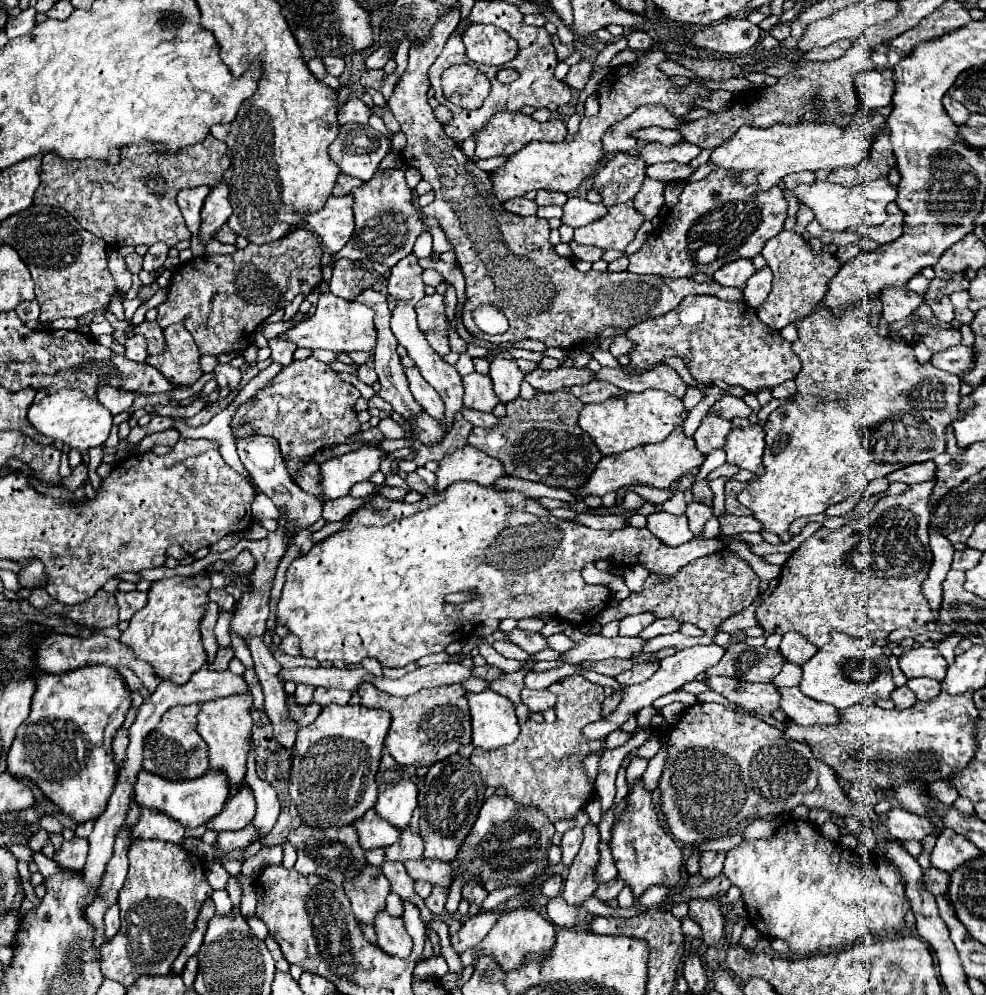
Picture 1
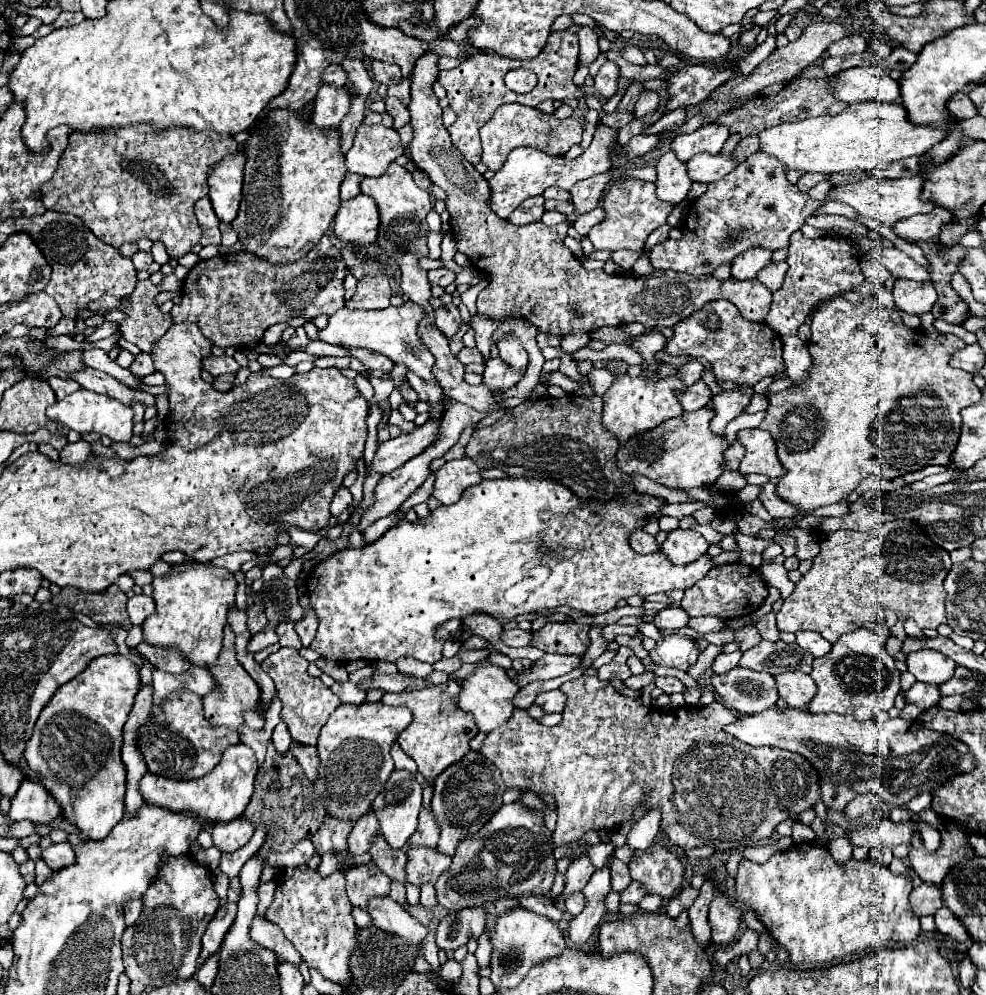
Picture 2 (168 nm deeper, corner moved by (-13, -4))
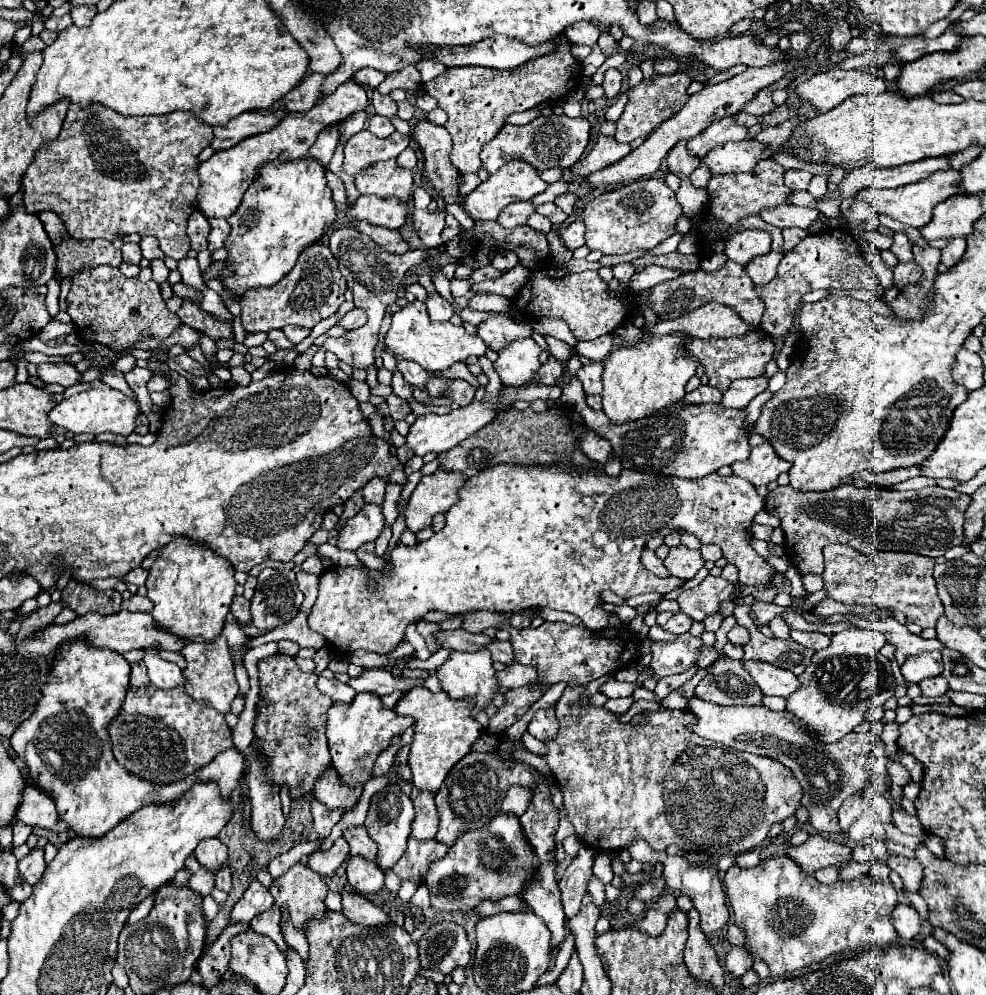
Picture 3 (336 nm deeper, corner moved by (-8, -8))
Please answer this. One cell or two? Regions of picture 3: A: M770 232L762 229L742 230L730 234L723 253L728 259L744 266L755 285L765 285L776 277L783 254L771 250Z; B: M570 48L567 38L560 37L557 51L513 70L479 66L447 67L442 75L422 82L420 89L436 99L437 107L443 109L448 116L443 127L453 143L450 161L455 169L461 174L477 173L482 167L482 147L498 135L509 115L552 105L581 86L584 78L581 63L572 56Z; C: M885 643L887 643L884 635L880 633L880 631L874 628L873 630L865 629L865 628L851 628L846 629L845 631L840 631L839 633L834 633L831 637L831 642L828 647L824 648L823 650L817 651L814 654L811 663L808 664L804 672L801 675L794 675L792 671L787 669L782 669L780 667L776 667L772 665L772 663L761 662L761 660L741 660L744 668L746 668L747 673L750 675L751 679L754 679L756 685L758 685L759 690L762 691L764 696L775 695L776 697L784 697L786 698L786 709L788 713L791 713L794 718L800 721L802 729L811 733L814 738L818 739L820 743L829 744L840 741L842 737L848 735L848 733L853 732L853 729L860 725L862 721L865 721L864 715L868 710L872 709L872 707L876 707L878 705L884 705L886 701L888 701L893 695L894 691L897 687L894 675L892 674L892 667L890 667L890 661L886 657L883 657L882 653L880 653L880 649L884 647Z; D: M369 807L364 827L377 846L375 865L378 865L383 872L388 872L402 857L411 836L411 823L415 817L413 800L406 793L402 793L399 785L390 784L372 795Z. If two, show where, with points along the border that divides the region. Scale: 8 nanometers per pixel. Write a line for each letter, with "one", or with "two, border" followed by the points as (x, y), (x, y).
A: two, border (771, 250), (757, 256), (755, 255), (745, 266)
B: one
C: two, border (798, 676), (799, 685), (786, 698)
D: one

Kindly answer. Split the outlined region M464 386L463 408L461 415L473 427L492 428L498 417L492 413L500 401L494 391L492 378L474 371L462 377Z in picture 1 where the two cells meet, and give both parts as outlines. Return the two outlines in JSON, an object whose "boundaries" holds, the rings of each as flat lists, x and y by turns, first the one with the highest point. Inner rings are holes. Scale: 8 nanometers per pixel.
{"boundaries":[[[474,371,462,377,464,386,463,407,492,412,500,401,494,391,492,378]],[[463,407,461,415,464,419,472,424,473,427,492,428,498,423,498,417,495,417,492,412,478,411,478,409,471,409]]]}

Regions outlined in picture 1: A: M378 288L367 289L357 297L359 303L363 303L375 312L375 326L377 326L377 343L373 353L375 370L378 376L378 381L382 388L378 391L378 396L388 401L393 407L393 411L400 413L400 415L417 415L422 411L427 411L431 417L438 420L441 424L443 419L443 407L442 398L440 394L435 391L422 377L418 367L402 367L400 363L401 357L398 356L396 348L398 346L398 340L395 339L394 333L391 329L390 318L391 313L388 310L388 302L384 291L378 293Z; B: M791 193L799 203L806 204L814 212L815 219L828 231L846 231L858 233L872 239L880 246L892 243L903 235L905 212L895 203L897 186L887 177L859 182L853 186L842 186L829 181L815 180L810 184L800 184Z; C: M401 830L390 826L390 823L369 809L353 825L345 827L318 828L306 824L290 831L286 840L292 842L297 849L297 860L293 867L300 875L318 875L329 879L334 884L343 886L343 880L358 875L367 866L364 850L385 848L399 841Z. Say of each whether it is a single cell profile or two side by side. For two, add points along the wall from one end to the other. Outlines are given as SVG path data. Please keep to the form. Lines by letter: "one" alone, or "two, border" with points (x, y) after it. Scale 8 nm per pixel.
A: two, border (404, 368), (403, 372), (409, 390), (423, 410)
B: two, border (894, 202), (886, 207), (884, 221), (879, 224), (863, 223), (850, 229)
C: two, border (353, 825), (358, 845), (363, 850)

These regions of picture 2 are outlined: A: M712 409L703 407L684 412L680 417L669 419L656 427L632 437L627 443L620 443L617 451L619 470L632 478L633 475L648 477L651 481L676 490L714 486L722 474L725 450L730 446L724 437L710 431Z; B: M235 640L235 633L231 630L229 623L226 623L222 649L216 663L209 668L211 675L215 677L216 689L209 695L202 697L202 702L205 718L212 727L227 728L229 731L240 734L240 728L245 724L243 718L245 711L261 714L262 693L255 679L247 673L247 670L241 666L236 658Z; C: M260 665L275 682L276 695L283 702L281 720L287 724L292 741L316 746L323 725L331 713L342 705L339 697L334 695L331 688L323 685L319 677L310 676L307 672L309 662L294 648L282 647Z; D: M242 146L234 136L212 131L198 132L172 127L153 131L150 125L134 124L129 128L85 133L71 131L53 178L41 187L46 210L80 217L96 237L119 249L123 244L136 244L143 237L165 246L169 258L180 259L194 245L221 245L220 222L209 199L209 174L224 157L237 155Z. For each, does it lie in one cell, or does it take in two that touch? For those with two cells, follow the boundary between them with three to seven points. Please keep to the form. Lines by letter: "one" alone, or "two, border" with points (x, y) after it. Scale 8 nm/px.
A: one
B: one
C: one
D: two, border (207, 196), (201, 197), (193, 206), (193, 212), (201, 232), (200, 242)

